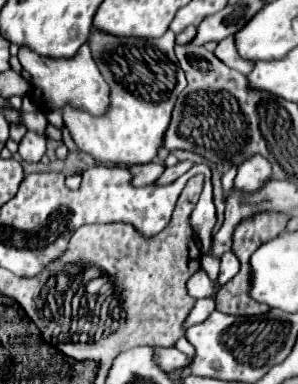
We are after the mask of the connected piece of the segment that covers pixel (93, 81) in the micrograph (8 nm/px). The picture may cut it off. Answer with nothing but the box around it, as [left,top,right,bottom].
[18,46,110,114]

